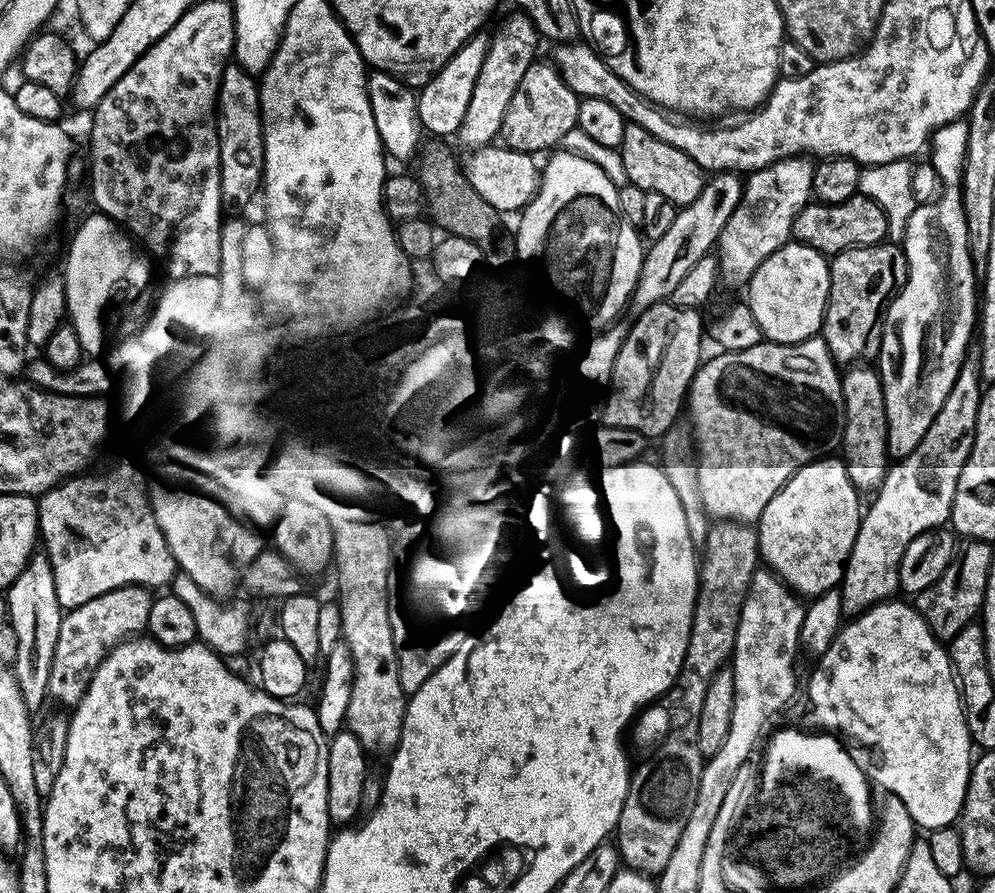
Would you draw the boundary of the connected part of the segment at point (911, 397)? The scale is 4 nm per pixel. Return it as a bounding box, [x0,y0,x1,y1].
[878,122,978,461]

